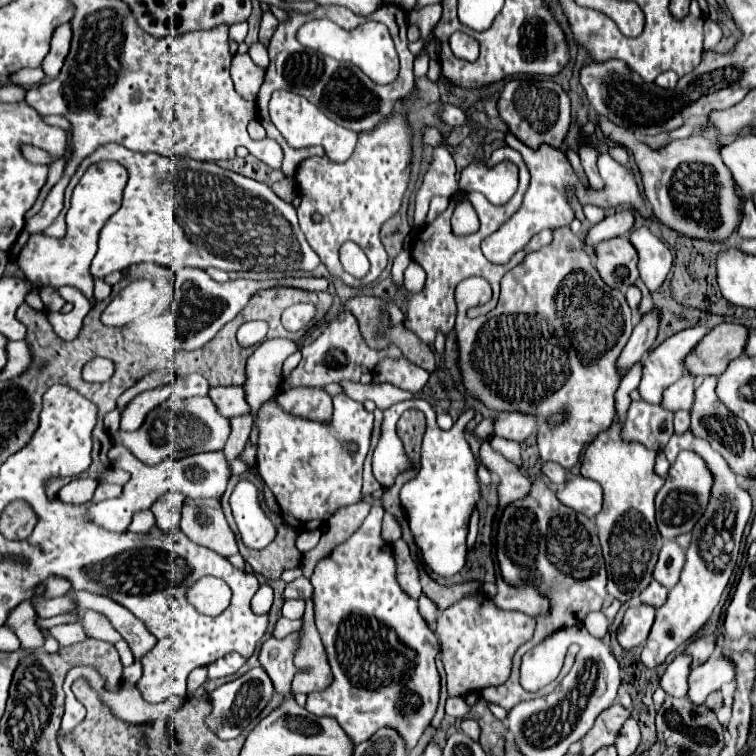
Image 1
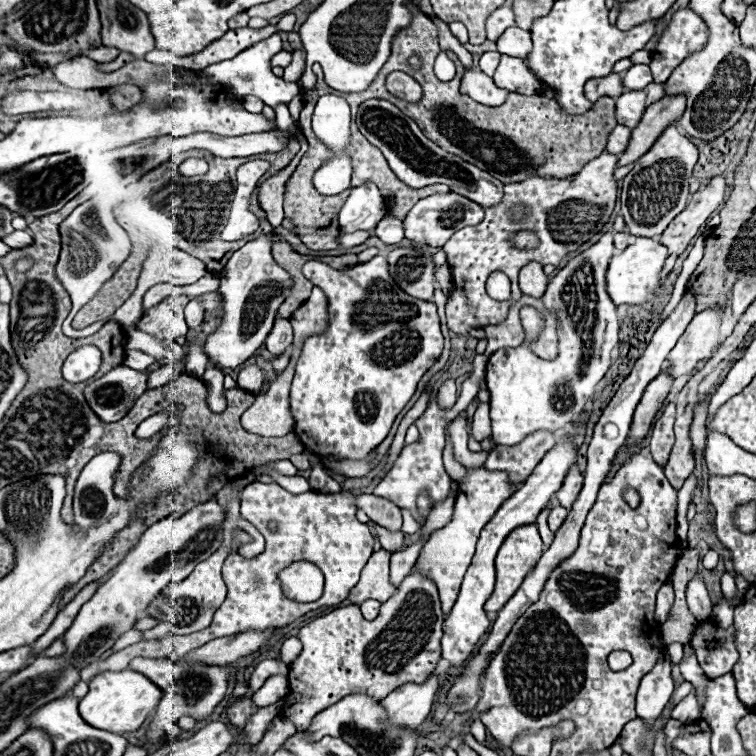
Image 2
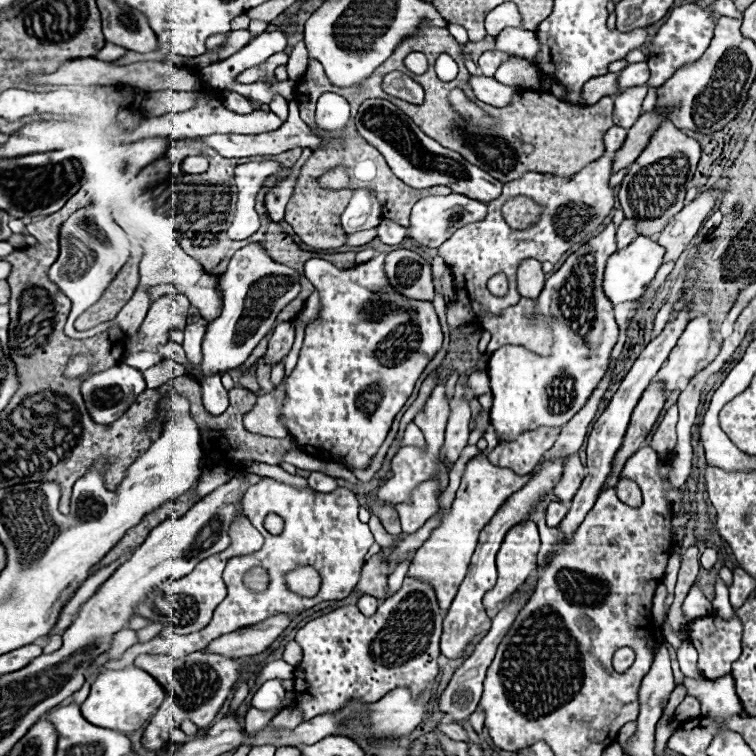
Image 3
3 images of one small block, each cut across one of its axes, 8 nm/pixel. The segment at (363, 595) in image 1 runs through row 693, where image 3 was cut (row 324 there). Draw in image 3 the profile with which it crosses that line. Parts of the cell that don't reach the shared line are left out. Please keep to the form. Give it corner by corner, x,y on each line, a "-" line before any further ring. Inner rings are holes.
384,254
350,270
338,270
326,260
312,258
304,264
304,276
320,292
322,310
320,318
308,326
298,364
288,378
282,408
284,422
296,444
314,458
364,468
390,432
392,420
410,398
416,380
442,348
438,316
432,302
400,296
388,284

